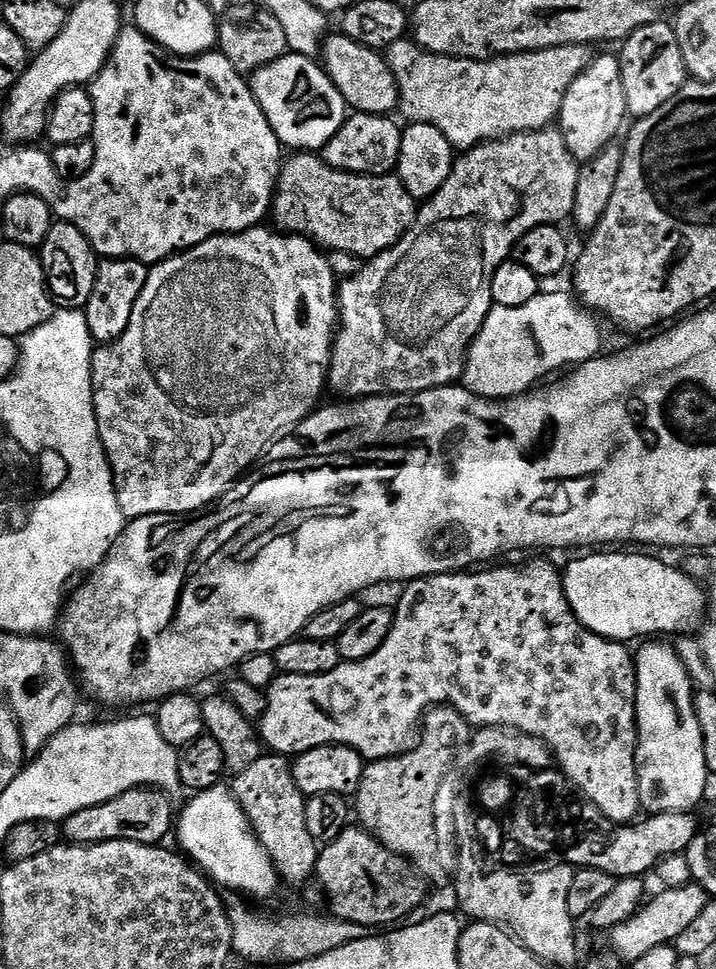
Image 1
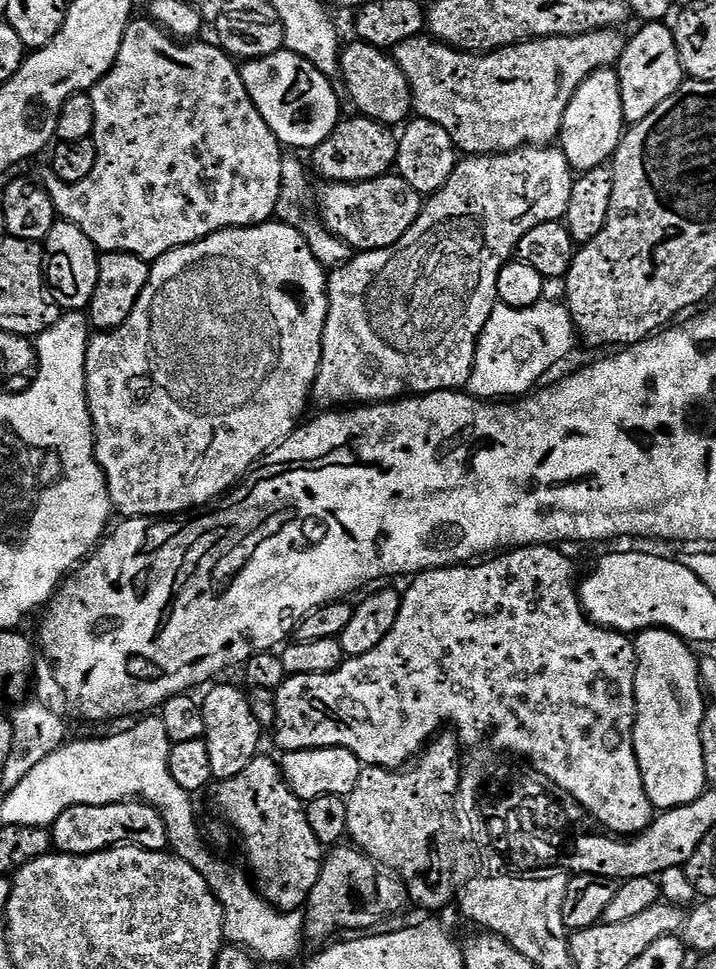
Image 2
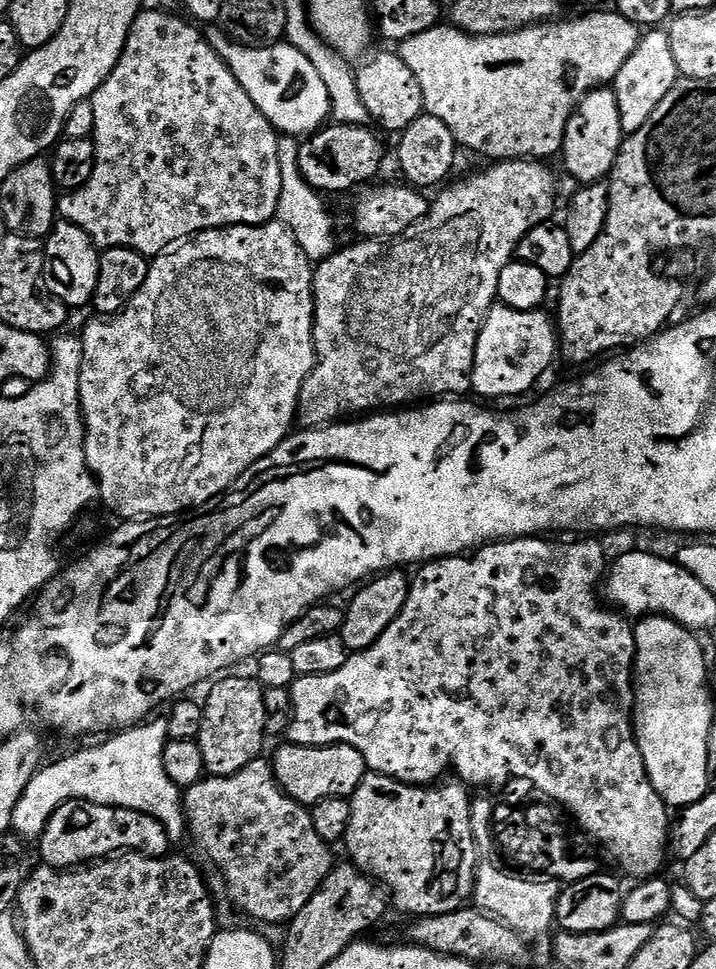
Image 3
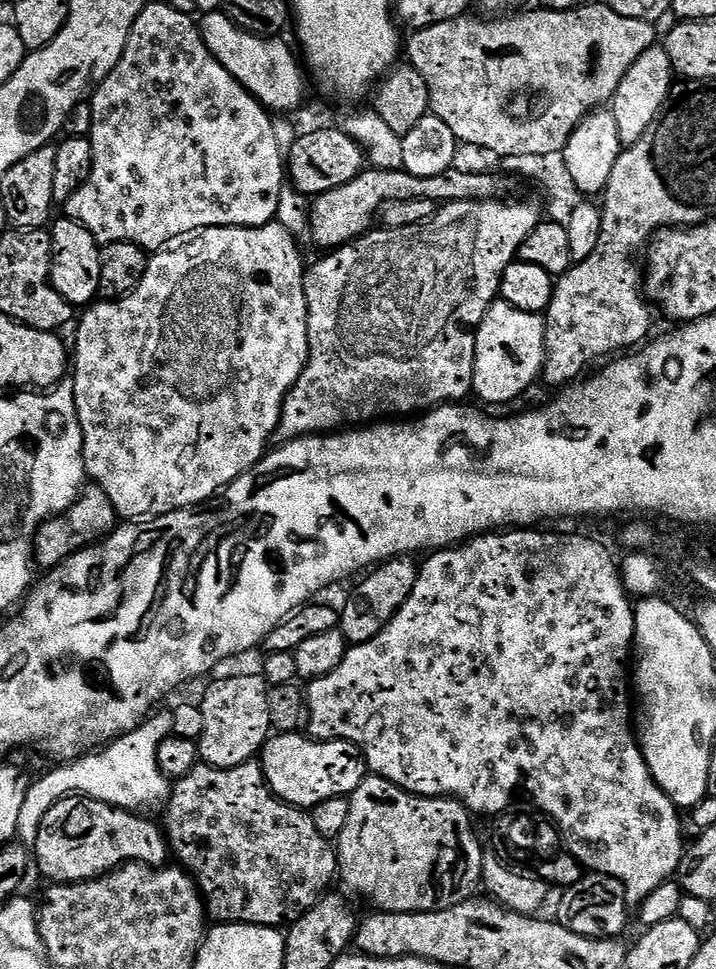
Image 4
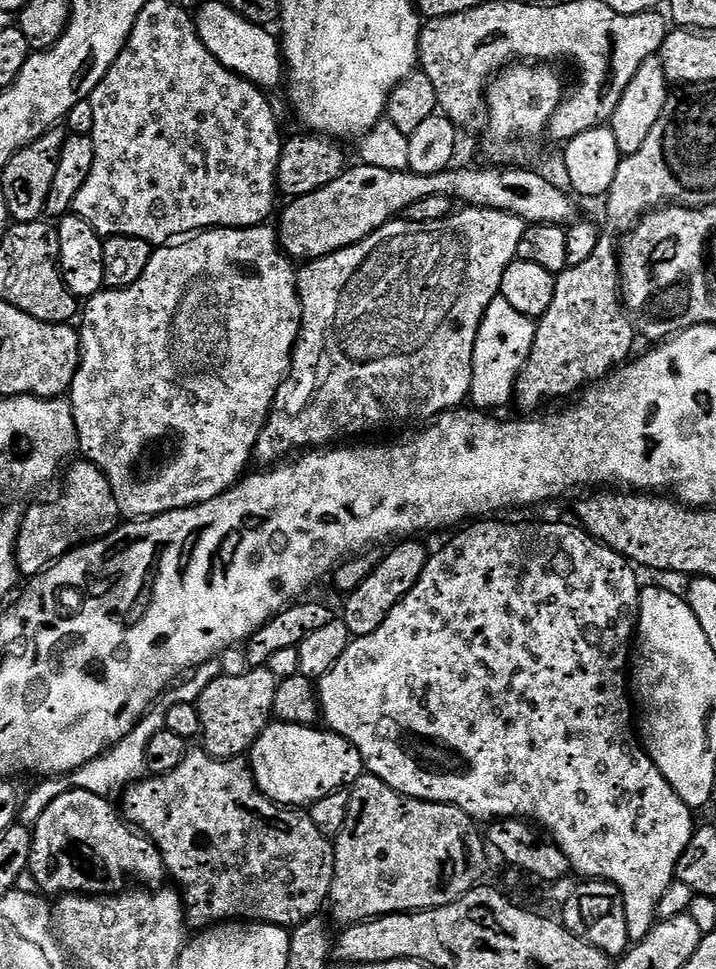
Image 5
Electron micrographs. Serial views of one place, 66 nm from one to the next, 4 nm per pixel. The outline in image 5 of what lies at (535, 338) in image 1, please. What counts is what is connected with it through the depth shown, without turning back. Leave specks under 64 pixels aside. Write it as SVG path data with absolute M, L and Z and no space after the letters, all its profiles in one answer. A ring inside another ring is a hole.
M498 295L486 310L480 323L478 338L474 342L472 359L471 403L480 410L496 410L503 404L511 405L516 391L516 379L530 358L534 346L537 321L531 316L518 314L506 298Z

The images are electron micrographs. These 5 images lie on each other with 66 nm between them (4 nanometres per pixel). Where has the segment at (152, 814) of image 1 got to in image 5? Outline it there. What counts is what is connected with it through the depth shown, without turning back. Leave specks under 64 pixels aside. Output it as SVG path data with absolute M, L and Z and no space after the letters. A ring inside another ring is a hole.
M69 787L37 818L32 828L32 849L28 859L28 872L35 887L52 898L83 894L98 896L108 894L123 882L127 876L141 880L144 886L160 886L165 883L166 873L160 851L143 832L131 827L123 815L112 805L107 796L90 794L81 788Z

